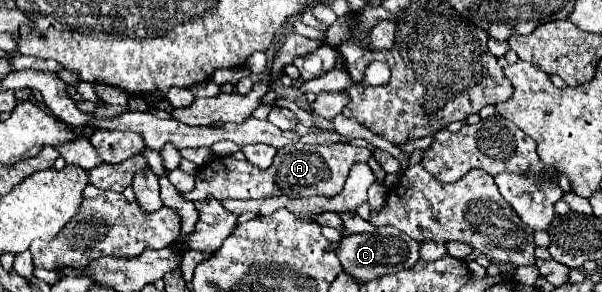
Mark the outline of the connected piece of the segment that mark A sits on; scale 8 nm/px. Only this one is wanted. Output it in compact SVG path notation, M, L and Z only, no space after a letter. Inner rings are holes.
M294 144L278 150L270 168L260 170L248 160L236 160L232 156L214 158L200 168L196 174L196 186L192 192L184 194L186 200L206 200L210 196L248 200L248 198L270 198L270 196L290 196L290 198L308 198L308 196L336 196L342 192L348 170L356 162L366 162L372 152L368 148L356 148L350 144Z

